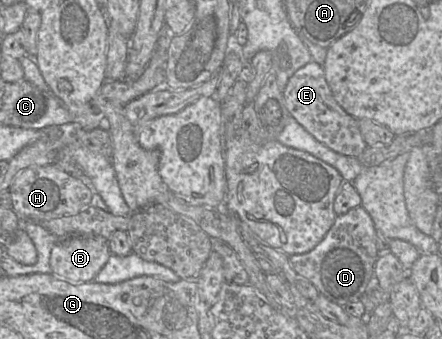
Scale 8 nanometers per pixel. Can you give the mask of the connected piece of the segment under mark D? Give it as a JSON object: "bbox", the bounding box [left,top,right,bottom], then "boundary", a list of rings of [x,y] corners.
{"bbox":[289,206,386,306],"boundary":[[[361,206],[349,210],[343,215],[337,215],[335,221],[323,240],[311,251],[289,256],[292,268],[307,279],[326,299],[344,306],[359,301],[365,294],[370,280],[374,277],[374,263],[381,253],[381,242],[386,243],[378,234],[369,213]]]}

